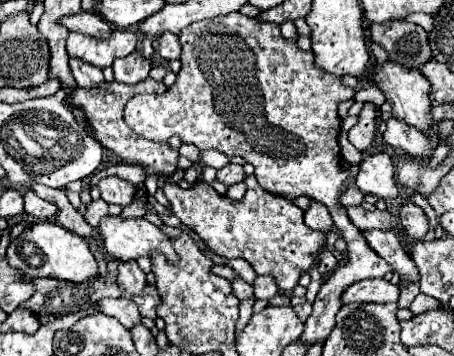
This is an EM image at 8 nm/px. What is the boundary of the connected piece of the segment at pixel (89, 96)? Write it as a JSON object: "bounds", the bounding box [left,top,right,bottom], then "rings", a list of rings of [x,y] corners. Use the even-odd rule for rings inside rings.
{"bounds":[72,78,176,176],"rings":[[[146,78],[144,82],[136,84],[136,86],[128,86],[128,84],[120,84],[120,82],[112,82],[112,84],[100,84],[100,88],[96,88],[96,92],[88,92],[84,88],[78,88],[72,94],[72,102],[80,108],[84,108],[84,114],[88,114],[88,122],[94,128],[94,138],[104,144],[106,148],[110,148],[116,156],[120,156],[124,162],[128,164],[138,164],[142,166],[148,174],[156,174],[156,176],[170,176],[176,172],[176,150],[172,150],[168,144],[162,142],[152,142],[146,140],[142,136],[136,136],[136,132],[132,128],[126,126],[124,118],[122,118],[122,110],[126,100],[130,100],[136,94],[142,92],[154,92],[154,94],[162,94],[166,92],[164,82],[156,82],[152,78]]]}

